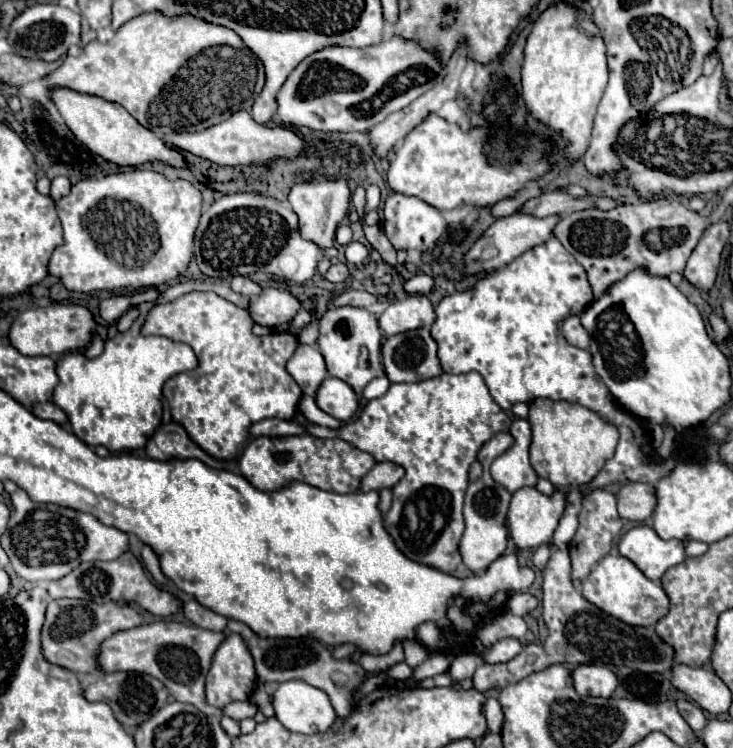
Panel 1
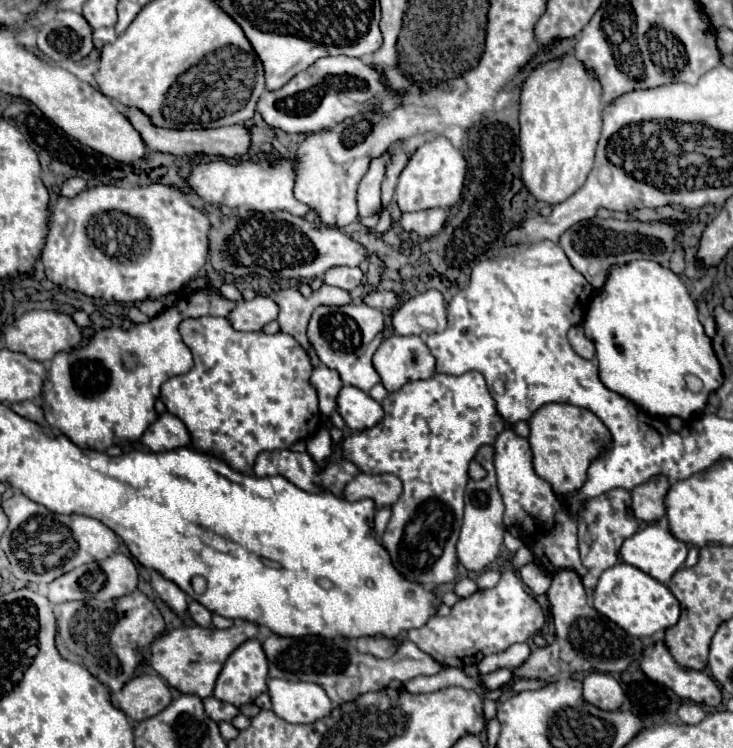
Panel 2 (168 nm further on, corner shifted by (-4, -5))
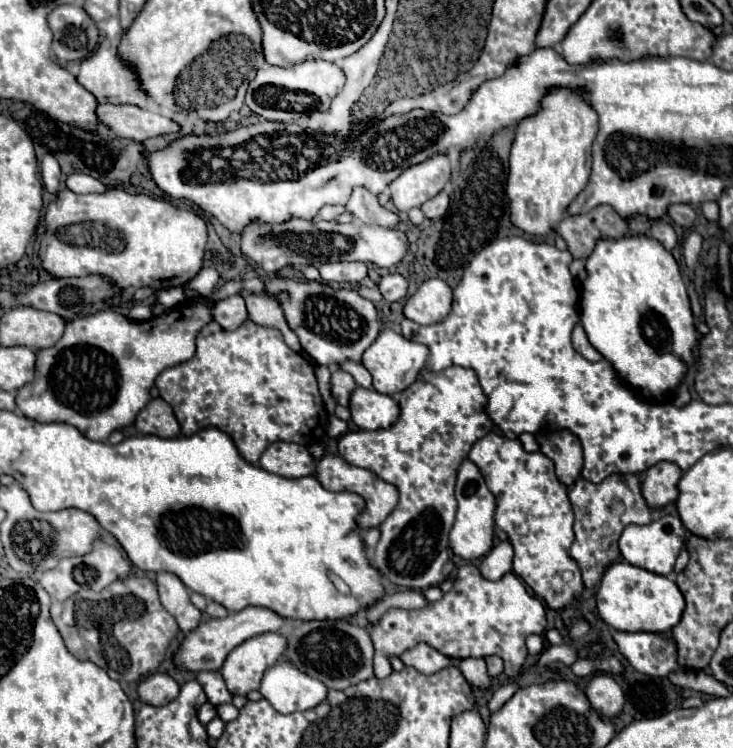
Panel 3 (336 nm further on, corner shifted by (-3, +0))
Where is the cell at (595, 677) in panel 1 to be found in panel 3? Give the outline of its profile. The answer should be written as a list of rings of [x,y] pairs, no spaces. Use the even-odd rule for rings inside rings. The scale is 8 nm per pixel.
[[[607,673],[593,675],[593,679],[585,687],[585,693],[591,707],[603,717],[615,717],[623,709],[625,695],[617,681]]]

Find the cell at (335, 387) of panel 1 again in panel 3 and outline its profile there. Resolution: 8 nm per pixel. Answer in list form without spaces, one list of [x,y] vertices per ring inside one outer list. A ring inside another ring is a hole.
[[[357,387],[349,399],[351,419],[359,429],[385,429],[399,417],[399,405],[393,397],[377,393],[375,389]]]

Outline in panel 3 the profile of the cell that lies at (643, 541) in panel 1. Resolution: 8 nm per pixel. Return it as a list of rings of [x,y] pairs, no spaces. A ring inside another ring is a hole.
[[[663,515],[649,525],[627,525],[621,539],[619,539],[619,549],[625,561],[629,561],[635,567],[653,571],[657,575],[669,575],[673,571],[675,559],[685,545],[685,527],[679,521],[679,517],[673,515]]]

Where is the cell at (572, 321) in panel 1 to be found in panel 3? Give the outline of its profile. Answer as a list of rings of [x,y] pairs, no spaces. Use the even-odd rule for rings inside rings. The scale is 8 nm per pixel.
[[[577,325],[577,327],[573,329],[571,341],[573,341],[575,351],[577,351],[579,355],[583,355],[587,361],[599,361],[599,359],[603,359],[603,357],[599,355],[599,351],[595,351],[595,347],[589,343],[589,339],[587,339],[587,335],[585,335],[585,331],[583,331],[581,325]]]

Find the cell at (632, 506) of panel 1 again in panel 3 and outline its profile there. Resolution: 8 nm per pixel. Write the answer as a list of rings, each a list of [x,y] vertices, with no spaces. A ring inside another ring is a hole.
[[[657,463],[651,469],[647,469],[645,479],[641,483],[643,499],[651,509],[665,507],[667,503],[673,503],[677,499],[677,481],[681,477],[681,469],[675,467],[675,463]]]

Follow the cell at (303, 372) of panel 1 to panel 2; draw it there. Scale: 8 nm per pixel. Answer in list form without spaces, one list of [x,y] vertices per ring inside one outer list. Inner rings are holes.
[[[324,366],[314,368],[310,380],[318,390],[318,400],[320,400],[320,412],[324,416],[324,426],[330,430],[332,428],[330,416],[336,412],[336,398],[338,398],[340,388],[344,386],[344,382],[340,380],[338,372],[332,372],[330,368],[324,368]]]

